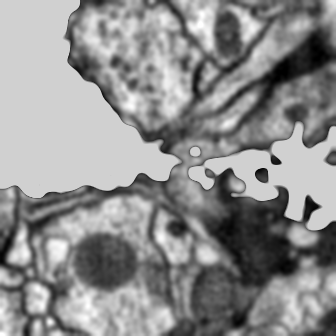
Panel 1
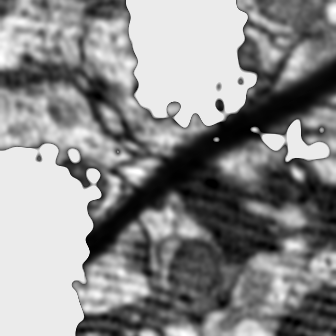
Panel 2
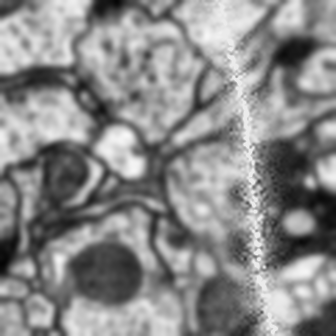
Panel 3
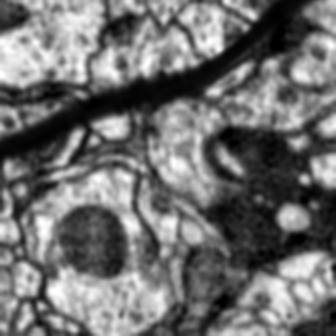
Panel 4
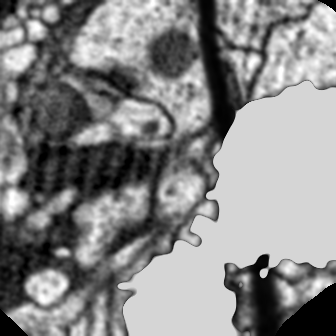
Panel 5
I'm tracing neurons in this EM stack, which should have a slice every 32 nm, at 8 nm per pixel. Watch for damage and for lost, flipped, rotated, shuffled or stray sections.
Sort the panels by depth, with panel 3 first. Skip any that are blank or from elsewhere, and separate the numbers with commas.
3, 4, 1, 2, 5

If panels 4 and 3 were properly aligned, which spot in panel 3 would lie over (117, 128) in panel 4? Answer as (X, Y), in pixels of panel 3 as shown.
(136, 169)

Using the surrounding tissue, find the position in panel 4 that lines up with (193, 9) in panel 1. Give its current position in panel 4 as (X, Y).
(201, 22)

